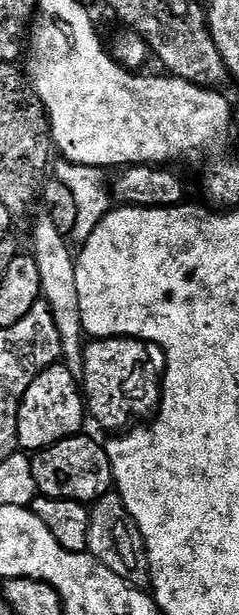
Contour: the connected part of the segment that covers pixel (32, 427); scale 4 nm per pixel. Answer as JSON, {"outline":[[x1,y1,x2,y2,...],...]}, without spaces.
{"outline":[[63,364,47,368,27,388,17,417,17,445,22,451,46,450,65,438,82,433,81,425,87,422,87,403,78,379]]}

